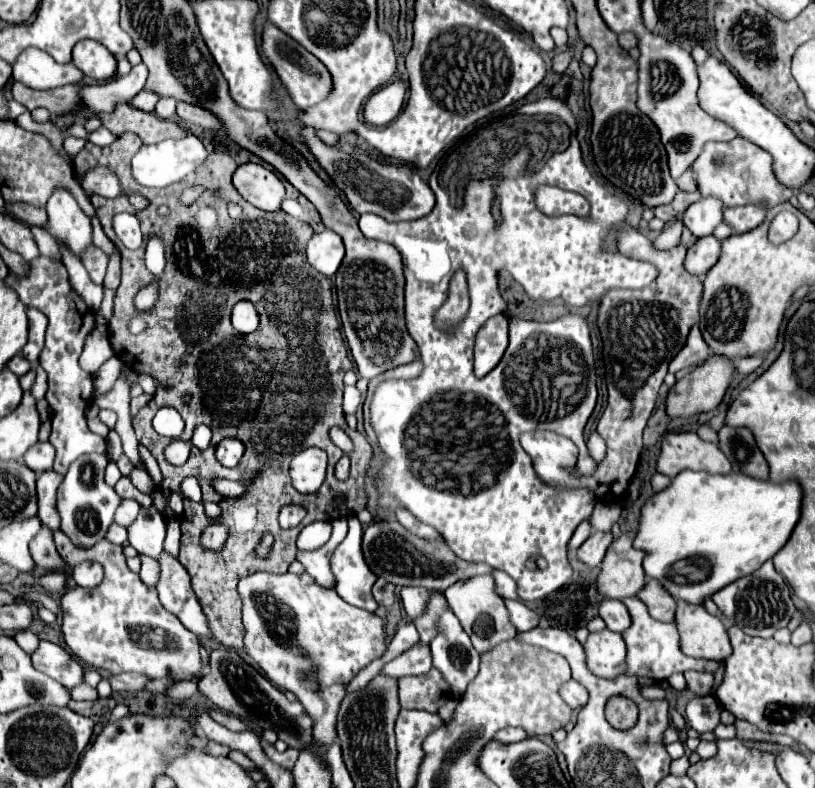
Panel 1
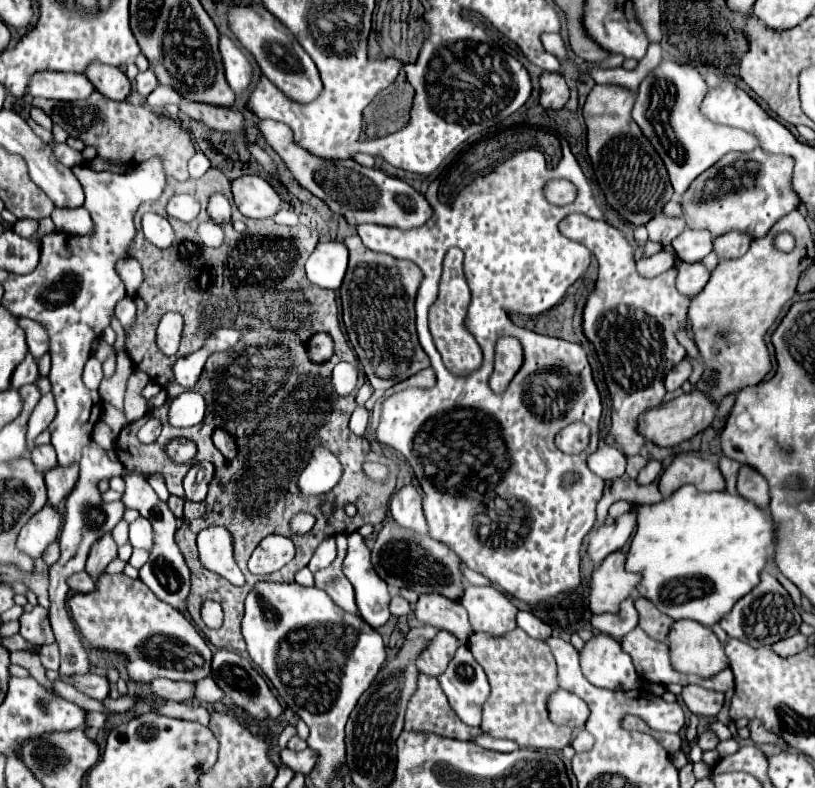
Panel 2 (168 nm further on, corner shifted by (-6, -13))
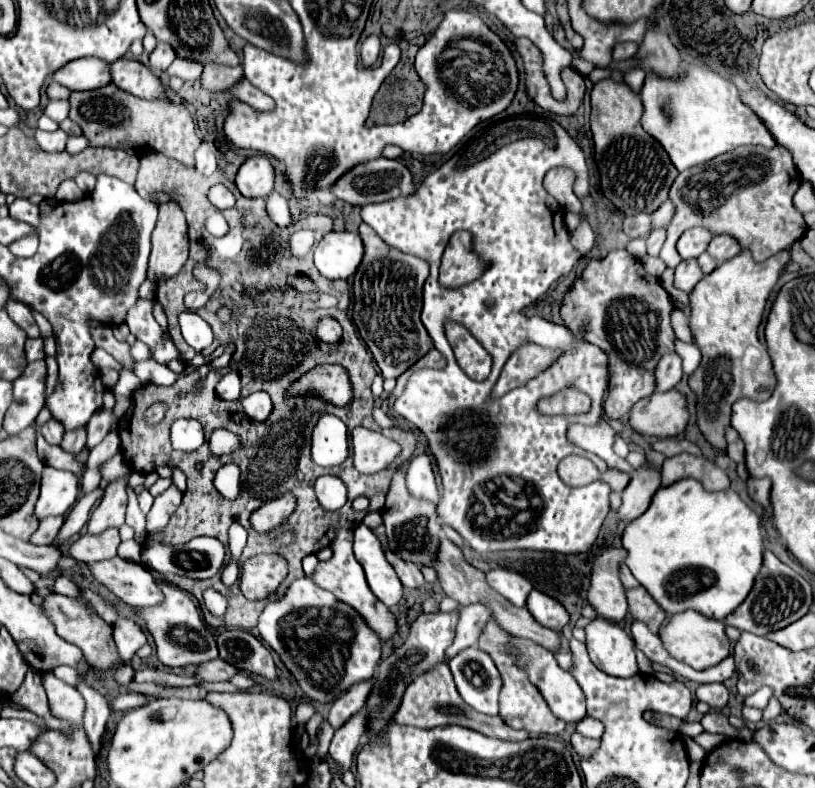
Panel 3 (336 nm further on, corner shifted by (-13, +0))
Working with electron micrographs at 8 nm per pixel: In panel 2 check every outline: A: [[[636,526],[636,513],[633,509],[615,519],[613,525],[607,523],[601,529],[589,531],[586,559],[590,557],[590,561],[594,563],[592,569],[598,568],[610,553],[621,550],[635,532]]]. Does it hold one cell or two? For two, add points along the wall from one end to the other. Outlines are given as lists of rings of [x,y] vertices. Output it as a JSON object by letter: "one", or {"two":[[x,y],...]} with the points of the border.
{"A":"one"}

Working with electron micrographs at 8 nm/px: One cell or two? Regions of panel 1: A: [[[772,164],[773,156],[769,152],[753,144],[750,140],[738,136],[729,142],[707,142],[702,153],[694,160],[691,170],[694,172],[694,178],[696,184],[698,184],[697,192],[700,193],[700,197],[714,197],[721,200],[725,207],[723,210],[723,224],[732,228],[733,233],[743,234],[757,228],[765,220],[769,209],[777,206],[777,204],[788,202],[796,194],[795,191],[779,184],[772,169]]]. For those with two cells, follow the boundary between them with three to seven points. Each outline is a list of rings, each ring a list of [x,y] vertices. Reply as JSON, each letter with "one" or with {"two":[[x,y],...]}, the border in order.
{"A":{"two":[[725,207],[758,204],[767,210]]}}

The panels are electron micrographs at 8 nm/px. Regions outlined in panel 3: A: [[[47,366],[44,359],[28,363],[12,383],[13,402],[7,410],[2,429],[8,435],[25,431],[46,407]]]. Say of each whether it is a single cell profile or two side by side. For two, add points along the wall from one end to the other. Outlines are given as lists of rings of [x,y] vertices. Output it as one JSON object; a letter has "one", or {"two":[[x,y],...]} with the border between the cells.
{"A":"one"}

